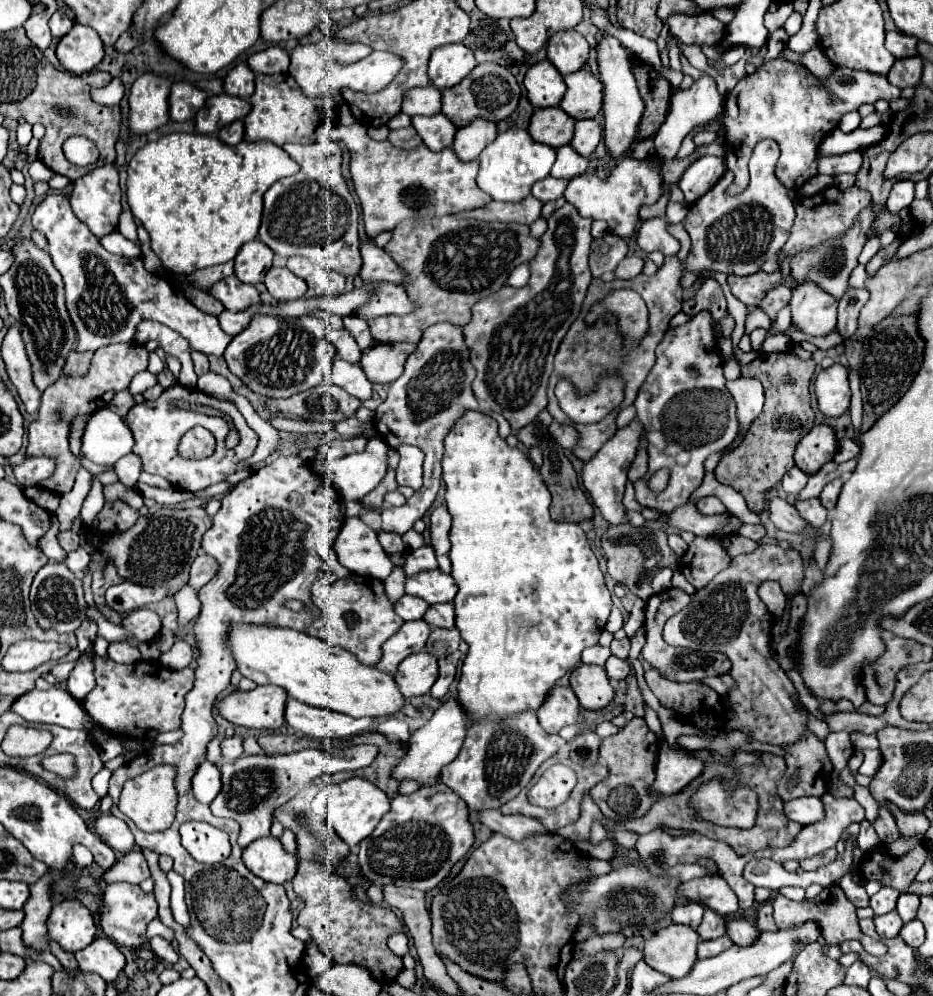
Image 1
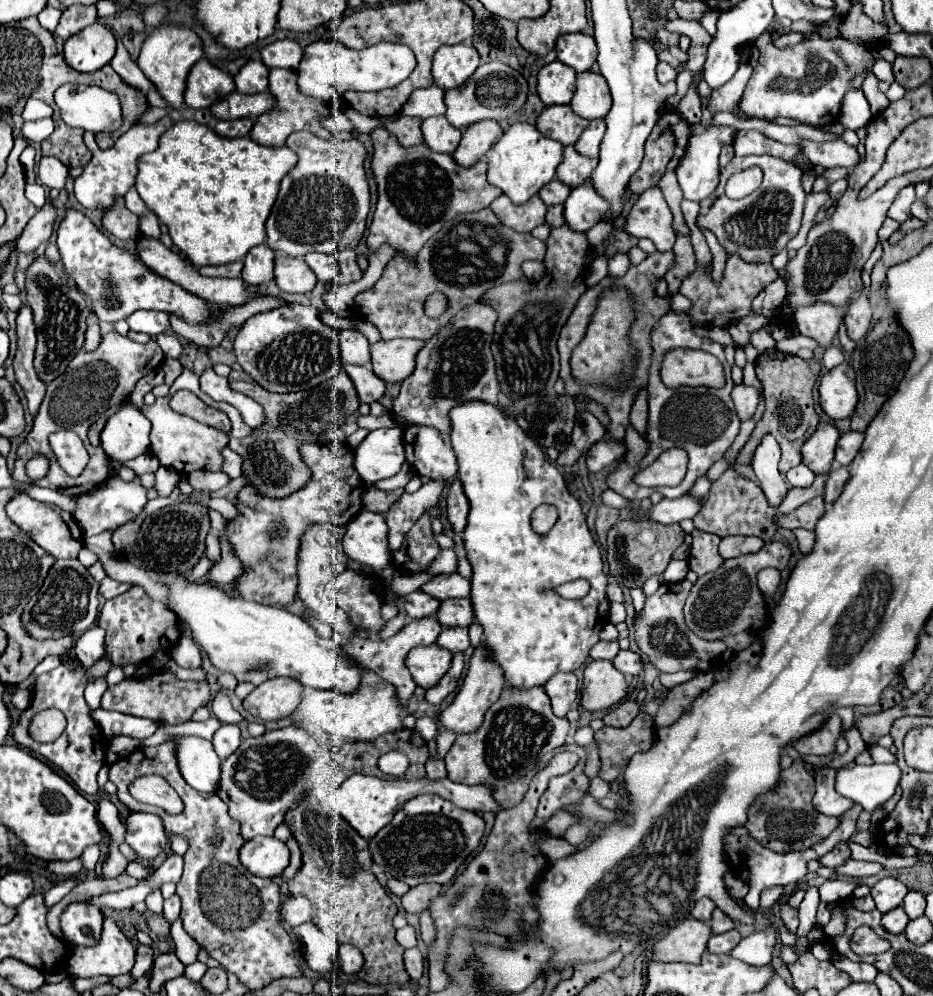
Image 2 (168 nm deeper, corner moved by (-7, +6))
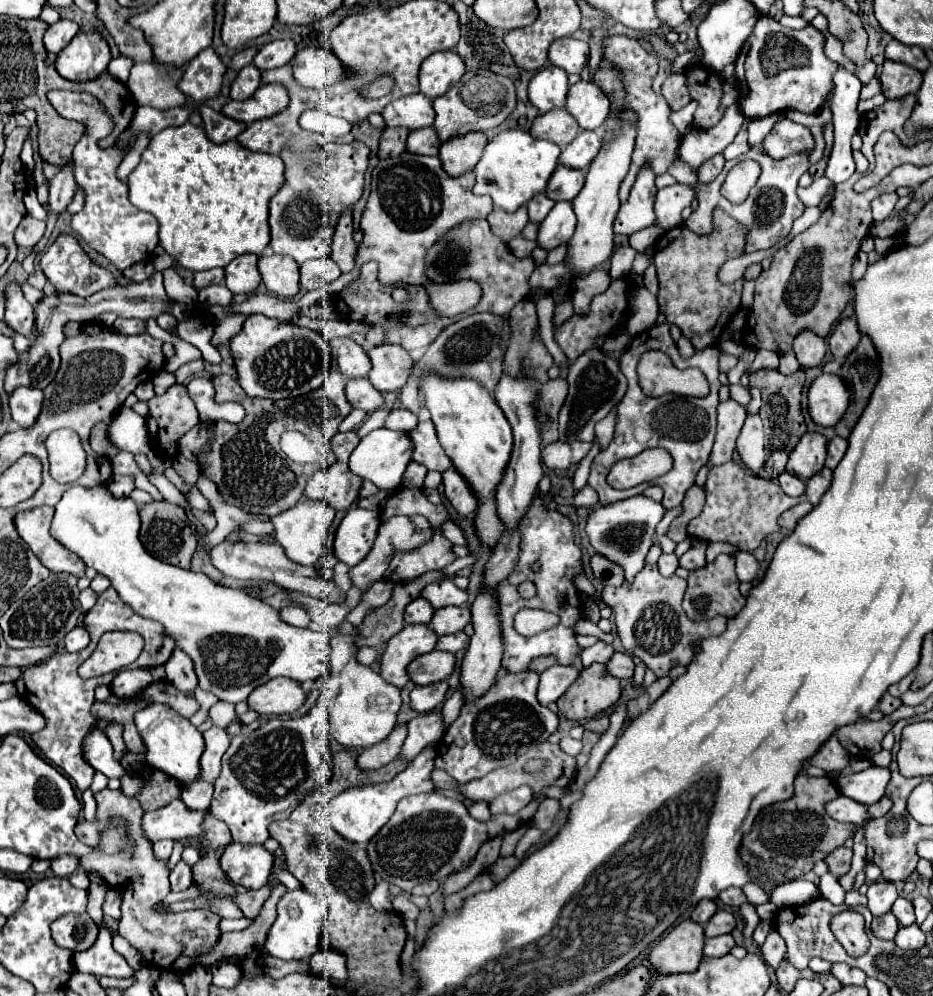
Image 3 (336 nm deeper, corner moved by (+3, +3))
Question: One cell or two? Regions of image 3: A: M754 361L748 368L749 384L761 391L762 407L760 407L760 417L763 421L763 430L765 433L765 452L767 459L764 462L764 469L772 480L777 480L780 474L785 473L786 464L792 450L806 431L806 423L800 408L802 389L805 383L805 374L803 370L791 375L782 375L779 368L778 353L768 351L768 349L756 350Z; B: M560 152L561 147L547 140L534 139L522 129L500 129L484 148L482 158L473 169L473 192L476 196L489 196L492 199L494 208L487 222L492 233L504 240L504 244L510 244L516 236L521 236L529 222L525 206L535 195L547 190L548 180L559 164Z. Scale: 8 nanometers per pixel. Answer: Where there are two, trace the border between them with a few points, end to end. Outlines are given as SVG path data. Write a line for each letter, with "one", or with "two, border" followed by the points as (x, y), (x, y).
A: two, border (777, 370), (762, 367), (750, 374)
B: two, border (524, 206), (520, 206), (513, 212), (494, 207)

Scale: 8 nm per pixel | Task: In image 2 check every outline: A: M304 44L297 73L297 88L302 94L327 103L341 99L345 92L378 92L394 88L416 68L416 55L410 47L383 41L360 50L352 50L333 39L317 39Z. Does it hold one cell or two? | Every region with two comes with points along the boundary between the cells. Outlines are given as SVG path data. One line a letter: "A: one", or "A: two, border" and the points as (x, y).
A: one

